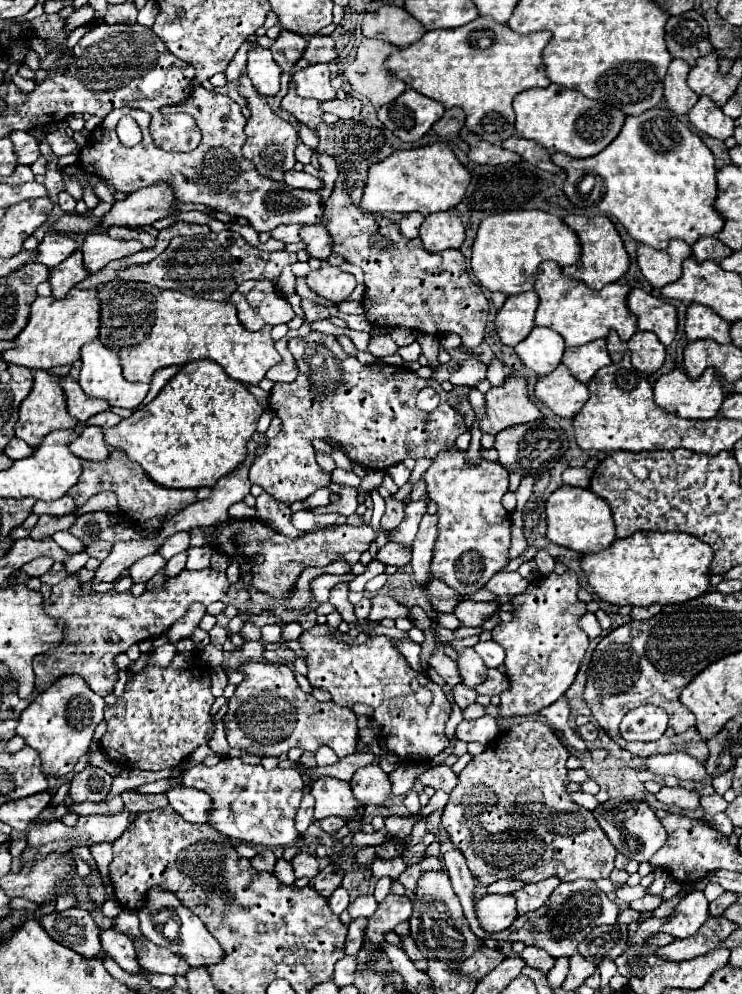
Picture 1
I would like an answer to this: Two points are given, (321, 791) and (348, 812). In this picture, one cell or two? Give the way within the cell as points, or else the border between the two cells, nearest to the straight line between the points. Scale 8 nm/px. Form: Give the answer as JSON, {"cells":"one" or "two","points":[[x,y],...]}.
{"cells":"one","points":[[333,804]]}

